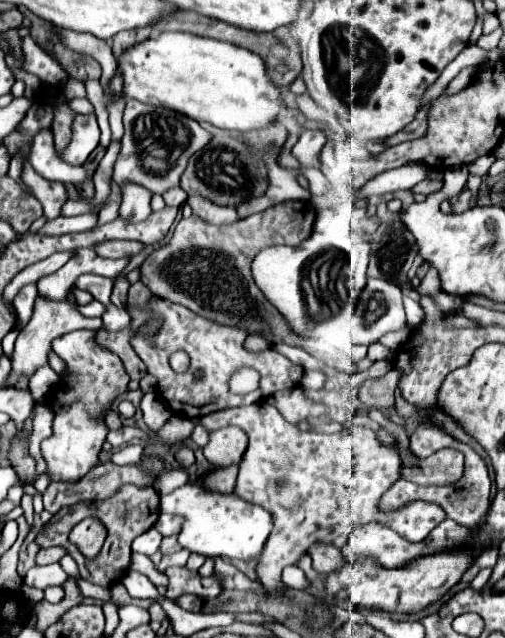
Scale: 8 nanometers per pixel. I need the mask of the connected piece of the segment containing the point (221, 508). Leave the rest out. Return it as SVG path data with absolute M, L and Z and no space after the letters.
M185 485L161 495L161 511L185 517L185 525L179 533L179 545L205 557L259 561L273 529L271 513L263 507L247 503L237 495L209 495L209 491L201 491L197 485Z

